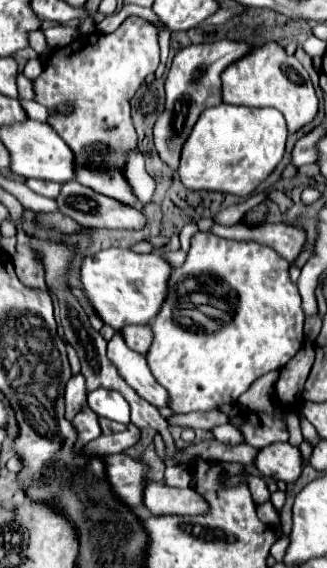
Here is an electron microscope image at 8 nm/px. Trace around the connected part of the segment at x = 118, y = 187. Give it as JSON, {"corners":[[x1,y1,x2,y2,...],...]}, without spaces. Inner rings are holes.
{"corners":[[127,17,121,27,109,35,93,31,87,35,79,35,75,41,71,41,67,47,55,49,49,59,45,61,43,73,33,81,35,101,49,111,49,125,61,135,61,139,71,147,75,155,75,181,93,189,95,193,107,195,127,207,139,207,139,199,131,191,131,185,127,183,123,169,127,165,129,151,135,151,137,147,137,133,131,123,131,107,129,101,141,87,143,79,153,73,159,67,159,27,153,23,141,19,141,17],[59,105,71,105,71,115,55,115,55,109]]}

